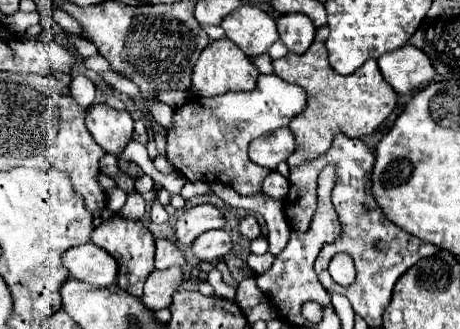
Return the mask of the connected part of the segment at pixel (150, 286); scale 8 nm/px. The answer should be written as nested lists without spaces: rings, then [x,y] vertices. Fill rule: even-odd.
[[[170,267],[170,269],[154,269],[144,285],[144,295],[142,301],[146,307],[158,311],[164,307],[170,307],[172,295],[182,283],[182,269],[180,267]]]

